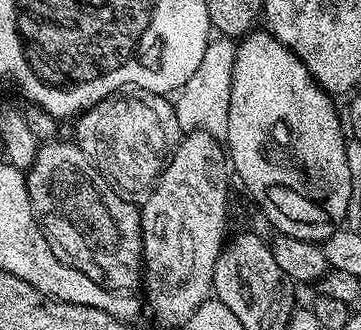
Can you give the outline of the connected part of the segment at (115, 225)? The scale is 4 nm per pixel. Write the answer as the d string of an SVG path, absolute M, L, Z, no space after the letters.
M56 139L39 147L34 165L26 172L26 189L32 202L32 214L38 229L44 234L52 254L71 264L80 274L88 274L92 282L102 284L111 292L134 290L144 280L142 263L142 214L139 205L117 191L91 164L77 143Z

